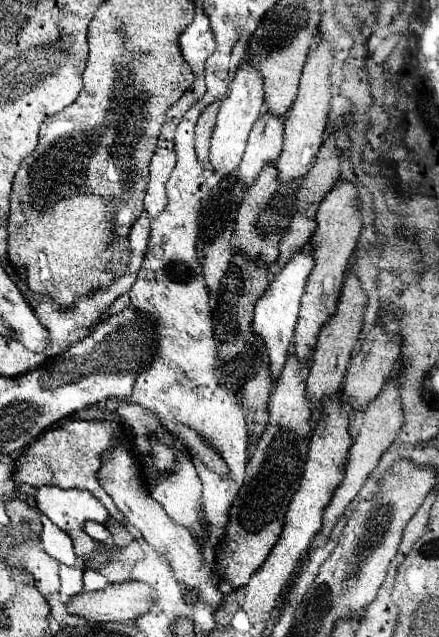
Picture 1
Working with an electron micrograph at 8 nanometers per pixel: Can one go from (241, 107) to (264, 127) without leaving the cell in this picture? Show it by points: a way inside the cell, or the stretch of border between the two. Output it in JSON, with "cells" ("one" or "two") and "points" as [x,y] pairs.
{"cells":"two","points":[[235,173],[241,163],[250,131],[254,123],[260,118],[260,115],[265,112]]}

